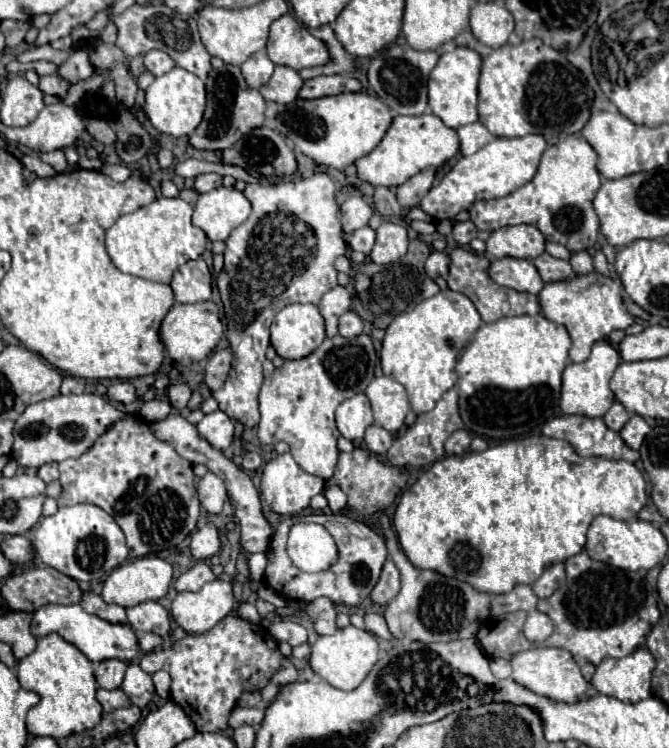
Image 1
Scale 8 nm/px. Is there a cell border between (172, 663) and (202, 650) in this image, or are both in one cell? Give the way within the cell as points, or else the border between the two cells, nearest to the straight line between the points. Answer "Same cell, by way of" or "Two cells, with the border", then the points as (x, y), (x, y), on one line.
Same cell, by way of (187, 658)

